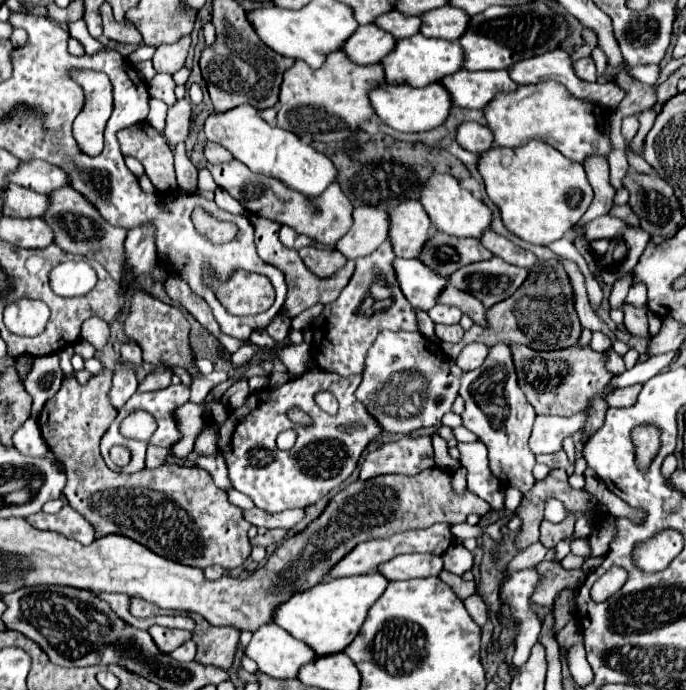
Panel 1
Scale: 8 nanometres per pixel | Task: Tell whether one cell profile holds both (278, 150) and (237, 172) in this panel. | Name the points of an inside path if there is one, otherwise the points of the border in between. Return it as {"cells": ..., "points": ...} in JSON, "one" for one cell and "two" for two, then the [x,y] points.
{"cells":"two","points":[[233,159],[245,164],[252,172],[279,180],[284,186],[298,192],[303,192],[303,195],[307,197]]}

